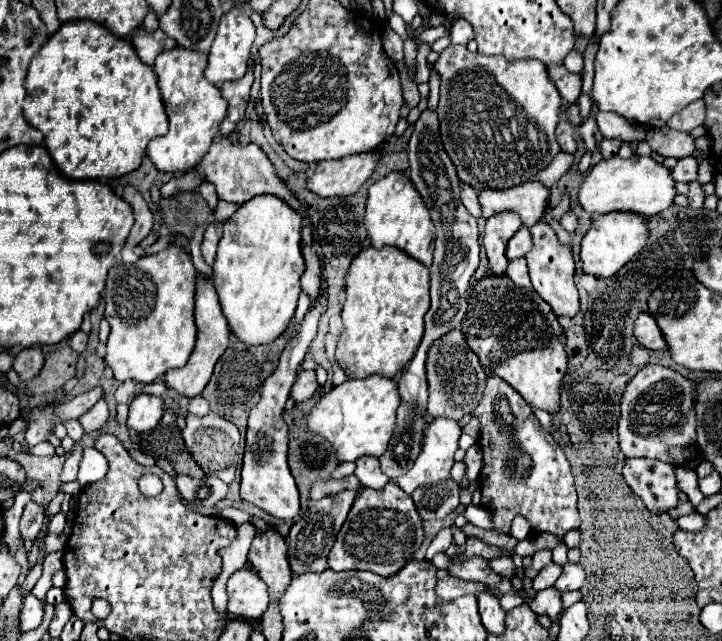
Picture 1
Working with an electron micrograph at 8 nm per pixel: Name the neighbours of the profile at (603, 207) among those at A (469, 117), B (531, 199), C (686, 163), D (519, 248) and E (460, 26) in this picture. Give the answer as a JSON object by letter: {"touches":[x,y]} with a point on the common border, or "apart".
{"A":"apart","B":"apart","C":{"touches":[672,176]},"D":"apart","E":"apart"}

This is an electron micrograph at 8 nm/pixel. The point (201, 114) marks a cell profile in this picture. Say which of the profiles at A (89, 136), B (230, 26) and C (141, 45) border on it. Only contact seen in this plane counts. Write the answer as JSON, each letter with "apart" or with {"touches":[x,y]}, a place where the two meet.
{"A":{"touches":[164,109]},"B":{"touches":[205,77]},"C":{"touches":[160,52]}}

